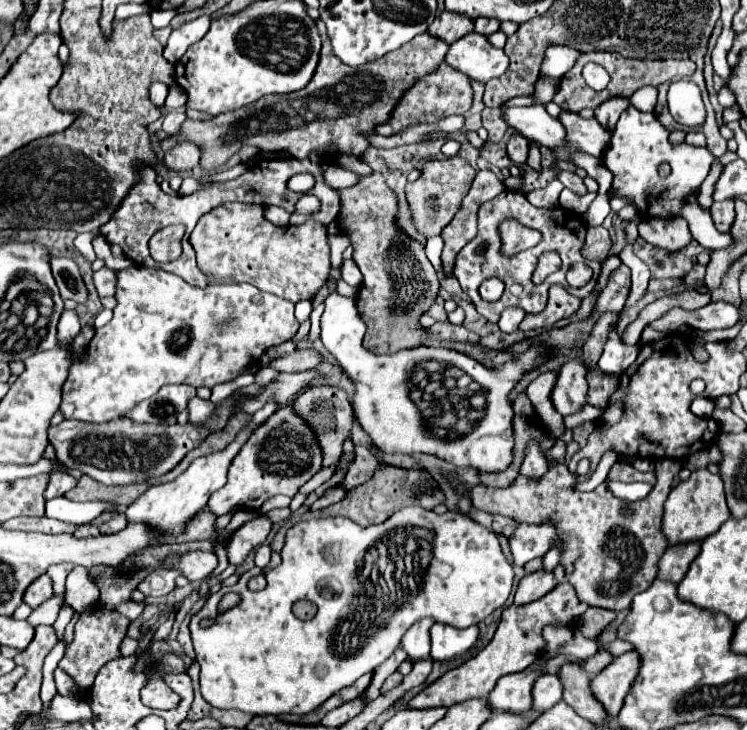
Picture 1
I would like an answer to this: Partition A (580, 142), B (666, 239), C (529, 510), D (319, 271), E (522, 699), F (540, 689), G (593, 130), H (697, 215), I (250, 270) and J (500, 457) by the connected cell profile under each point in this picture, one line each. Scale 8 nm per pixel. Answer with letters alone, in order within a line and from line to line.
A G
B
C
D I
E
F
H
J

